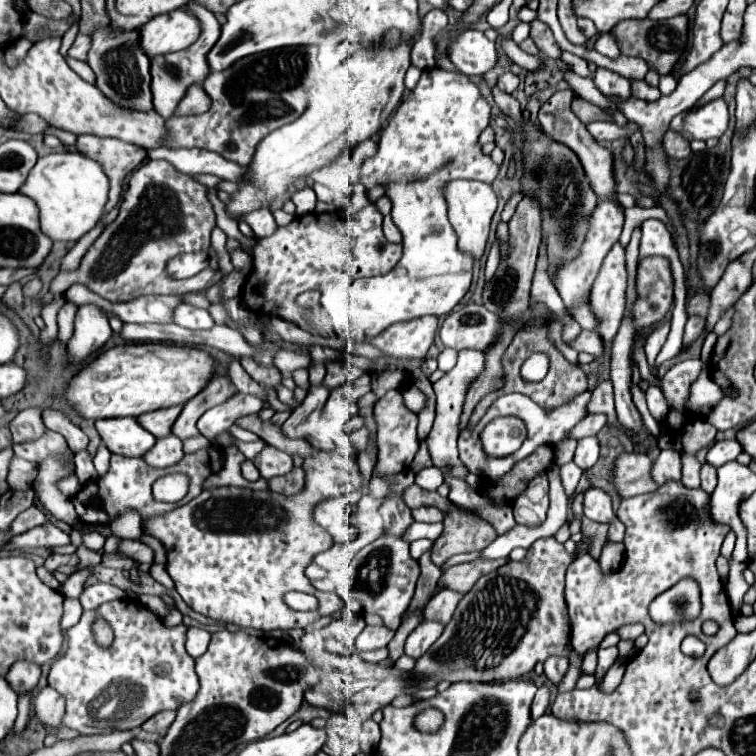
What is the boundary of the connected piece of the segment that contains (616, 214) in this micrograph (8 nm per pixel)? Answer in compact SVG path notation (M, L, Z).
M599 200L594 213L590 215L588 221L588 233L586 239L582 243L580 255L574 261L562 263L556 269L556 277L554 277L554 287L560 293L564 305L568 309L572 309L574 319L580 323L582 329L594 329L598 325L598 319L594 317L594 313L590 311L588 303L582 301L582 297L586 297L586 291L590 289L590 285L594 283L594 277L598 275L598 269L601 268L603 259L610 251L612 246L619 240L623 224L625 221L624 213L620 205L616 205L614 201Z

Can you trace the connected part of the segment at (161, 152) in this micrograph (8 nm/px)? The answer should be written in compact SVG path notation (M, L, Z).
M160 147L147 151L150 159L164 159L170 161L178 171L188 175L200 175L210 173L220 179L228 181L242 181L242 173L246 173L248 167L240 167L216 153L210 153L205 149L170 149Z

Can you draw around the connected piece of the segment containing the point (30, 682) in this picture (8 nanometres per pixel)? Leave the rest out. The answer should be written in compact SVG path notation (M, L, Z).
M18 661L10 667L6 681L10 687L14 687L16 695L26 695L30 693L40 679L40 667L28 661Z

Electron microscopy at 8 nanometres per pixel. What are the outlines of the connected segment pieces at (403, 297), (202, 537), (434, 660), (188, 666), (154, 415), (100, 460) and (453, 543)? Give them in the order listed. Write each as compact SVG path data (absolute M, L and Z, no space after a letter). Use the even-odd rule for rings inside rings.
M434 67L422 71L418 85L410 91L408 97L402 99L396 113L382 129L376 155L368 157L360 165L360 183L366 189L368 185L386 187L386 197L392 201L392 219L404 235L404 255L390 273L370 279L358 279L350 285L348 299L352 311L352 341L364 343L368 339L374 339L378 333L382 333L386 327L394 323L426 315L446 317L468 293L472 281L472 259L460 253L456 247L456 233L448 221L444 185L450 180L457 179L479 180L490 185L493 183L500 167L490 159L490 155L482 153L482 147L478 143L480 133L490 125L490 117L490 103L482 97L480 87L470 77L458 71Z
M356 449L352 455L342 455L340 451L316 451L314 455L304 459L302 467L306 473L306 483L298 495L278 497L278 493L272 493L272 491L240 489L240 499L238 499L238 487L210 487L210 489L204 489L188 505L184 505L184 509L174 509L150 521L150 529L146 529L146 535L156 537L164 545L168 553L166 571L176 583L176 591L180 593L180 597L186 601L190 609L216 621L272 631L272 629L306 627L318 621L320 617L334 615L338 609L344 607L340 597L316 591L310 579L304 575L306 567L314 561L314 557L334 545L330 533L314 521L314 507L322 501L348 495L360 489L362 489L362 495L368 495L370 493L368 481L360 473ZM288 591L304 591L316 597L320 595L318 609L310 613L300 613L290 609L284 603L284 595Z
M542 537L538 539L536 543L532 543L526 551L526 557L522 561L508 561L506 565L502 565L500 569L496 569L494 573L488 573L484 575L466 595L464 599L460 601L458 609L454 611L454 617L452 621L446 625L442 637L424 653L424 657L416 659L416 665L414 669L408 673L408 683L412 689L434 689L440 681L450 681L450 683L458 683L458 681L478 681L478 683L502 683L502 681L512 681L512 679L518 679L518 677L526 677L534 671L536 663L544 663L546 657L552 657L552 655L558 655L558 657L568 657L572 647L570 647L570 617L568 617L568 609L566 609L566 599L564 599L564 575L566 575L566 567L578 557L580 549L574 551L574 555L566 553L564 545L558 543L554 537Z
M118 599L100 605L96 611L84 611L82 619L66 631L68 647L60 659L50 667L48 685L52 685L60 695L66 697L66 715L62 719L64 727L78 731L80 735L110 733L110 731L130 731L140 727L144 721L154 717L160 711L178 711L182 703L192 701L198 693L198 677L194 673L194 659L186 653L186 631L188 627L176 625L166 627L164 621L144 607L138 599ZM96 617L106 619L114 629L114 643L108 649L102 649L94 643L92 623Z
M182 405L168 407L168 409L158 409L158 411L142 413L140 417L136 417L136 421L138 421L146 431L150 431L156 439L162 439L162 437L168 437L168 435L170 435L172 423L174 423L176 417L180 415L180 411L182 411Z
M106 445L98 447L98 453L94 457L94 467L96 467L98 475L102 475L102 473L106 473L106 469L110 469L110 455L112 453L106 449Z
M416 483L412 485L412 495L410 497L404 497L406 505L408 507L422 507L422 505L434 505L438 509L442 509L446 513L446 519L444 519L444 533L434 541L434 547L432 547L432 563L436 567L442 567L452 555L458 555L458 553L468 553L468 551L482 551L484 547L488 547L494 539L496 539L496 531L490 523L486 523L484 519L480 519L478 515L470 513L470 511L464 511L460 507L456 507L450 499L444 499L440 497L436 491L426 491L422 487L418 487Z

